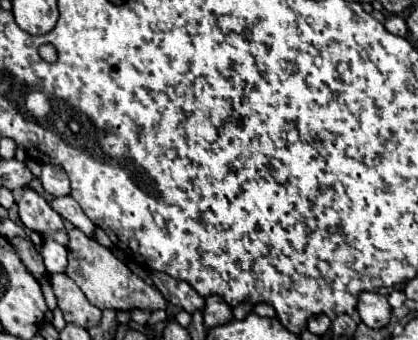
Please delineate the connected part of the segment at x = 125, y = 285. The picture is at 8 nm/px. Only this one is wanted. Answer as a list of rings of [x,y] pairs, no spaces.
[[[79,228],[69,230],[69,266],[67,276],[83,290],[87,300],[97,308],[113,310],[157,310],[165,308],[167,300],[159,294],[157,288],[145,284],[137,274],[133,274],[125,262],[121,262],[111,250],[101,246],[95,238],[85,236]]]

